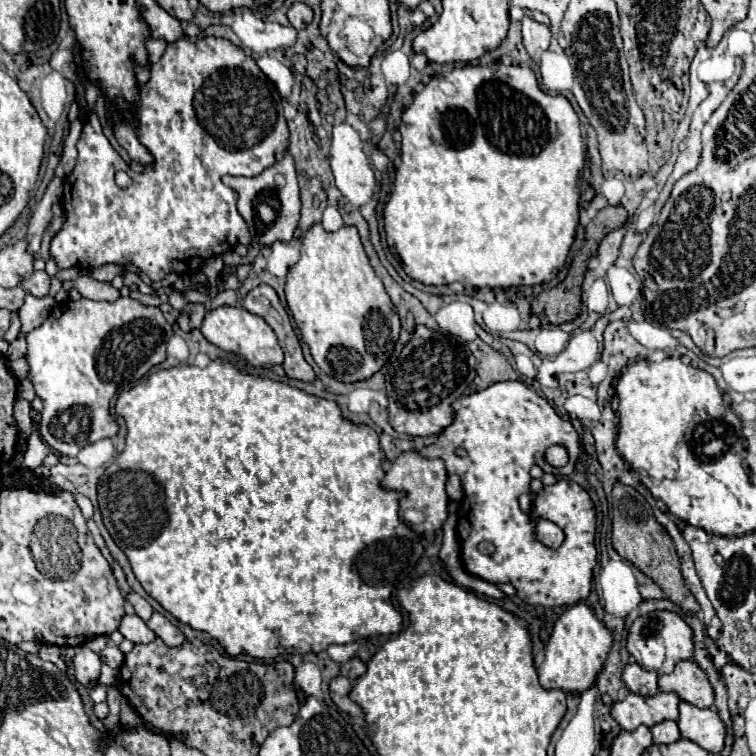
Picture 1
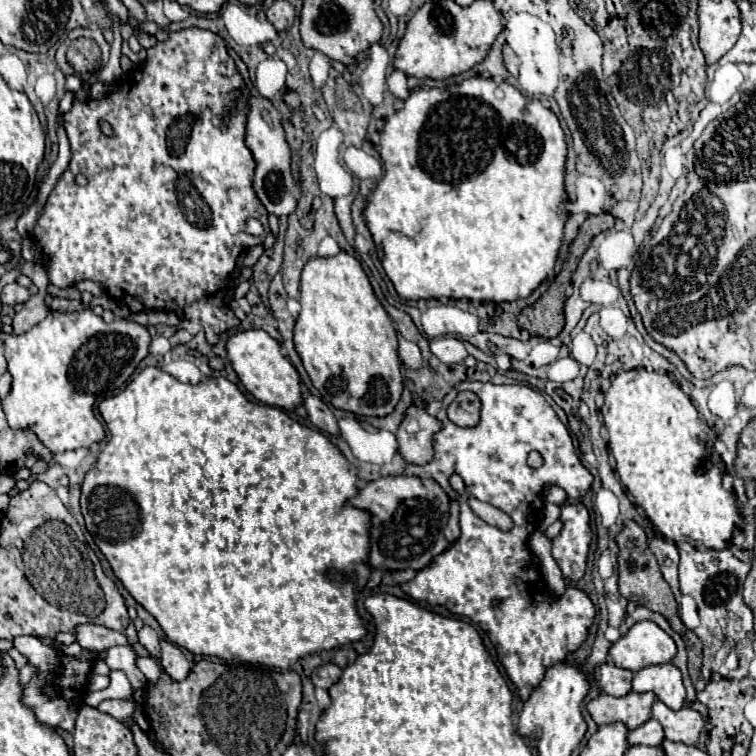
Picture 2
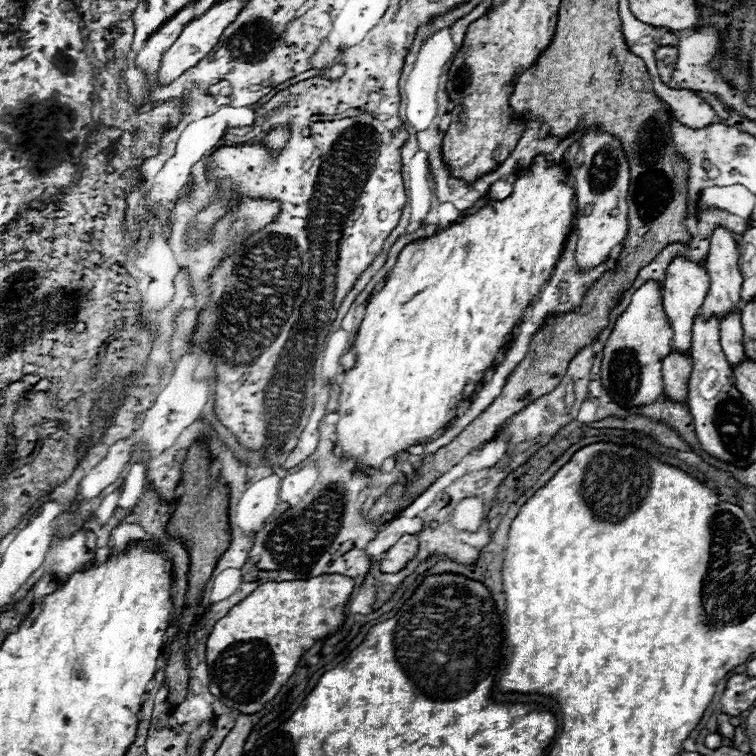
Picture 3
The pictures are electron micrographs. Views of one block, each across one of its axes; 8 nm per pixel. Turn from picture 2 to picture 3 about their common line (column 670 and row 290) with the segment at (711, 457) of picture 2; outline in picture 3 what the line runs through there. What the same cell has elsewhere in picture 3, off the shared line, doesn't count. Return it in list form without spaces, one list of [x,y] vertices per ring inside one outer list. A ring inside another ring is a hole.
[[[536,156],[530,170],[520,172],[516,176],[514,192],[512,192],[510,198],[488,202],[476,214],[466,216],[460,222],[454,222],[450,228],[434,234],[432,238],[416,240],[400,252],[400,258],[394,266],[394,270],[390,272],[384,288],[378,294],[372,296],[372,300],[366,308],[366,316],[364,316],[364,320],[358,328],[358,336],[354,340],[356,364],[354,364],[354,368],[346,370],[340,376],[340,394],[338,394],[338,408],[336,408],[336,414],[340,416],[340,420],[338,420],[338,426],[336,426],[336,448],[340,448],[340,454],[344,458],[354,460],[358,470],[380,468],[384,464],[384,460],[398,458],[398,454],[406,452],[410,446],[416,446],[416,444],[424,442],[426,438],[432,438],[432,434],[436,434],[440,428],[444,428],[451,421],[450,415],[452,410],[457,409],[457,404],[462,399],[467,400],[474,394],[476,386],[484,380],[486,372],[494,366],[496,354],[508,346],[508,336],[514,332],[514,326],[522,318],[522,312],[534,302],[534,298],[542,292],[542,288],[550,280],[550,274],[552,274],[552,270],[554,270],[554,266],[556,266],[556,262],[558,262],[558,258],[564,250],[566,230],[574,220],[574,212],[572,212],[572,206],[570,206],[572,188],[568,186],[568,180],[570,178],[564,172],[564,166],[552,164],[550,168],[546,168],[544,156]]]

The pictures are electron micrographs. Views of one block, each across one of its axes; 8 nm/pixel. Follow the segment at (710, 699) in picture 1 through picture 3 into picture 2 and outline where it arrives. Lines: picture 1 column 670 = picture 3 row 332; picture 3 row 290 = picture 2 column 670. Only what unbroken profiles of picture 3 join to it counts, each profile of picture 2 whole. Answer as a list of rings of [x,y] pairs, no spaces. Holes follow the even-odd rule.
[[[668,662],[662,666],[648,666],[634,674],[634,692],[654,692],[672,710],[680,710],[686,700],[686,688],[682,684],[680,670]]]

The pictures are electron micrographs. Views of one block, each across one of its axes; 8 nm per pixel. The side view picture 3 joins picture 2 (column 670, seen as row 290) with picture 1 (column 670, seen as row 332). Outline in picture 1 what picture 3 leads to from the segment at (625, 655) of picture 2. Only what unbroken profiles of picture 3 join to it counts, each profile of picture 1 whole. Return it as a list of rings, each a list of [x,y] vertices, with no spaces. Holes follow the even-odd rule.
[[[670,610],[652,612],[632,622],[626,648],[636,658],[636,662],[642,664],[642,668],[656,670],[660,674],[670,674],[678,662],[692,660],[694,634],[692,634],[692,628],[676,612],[670,612]]]

